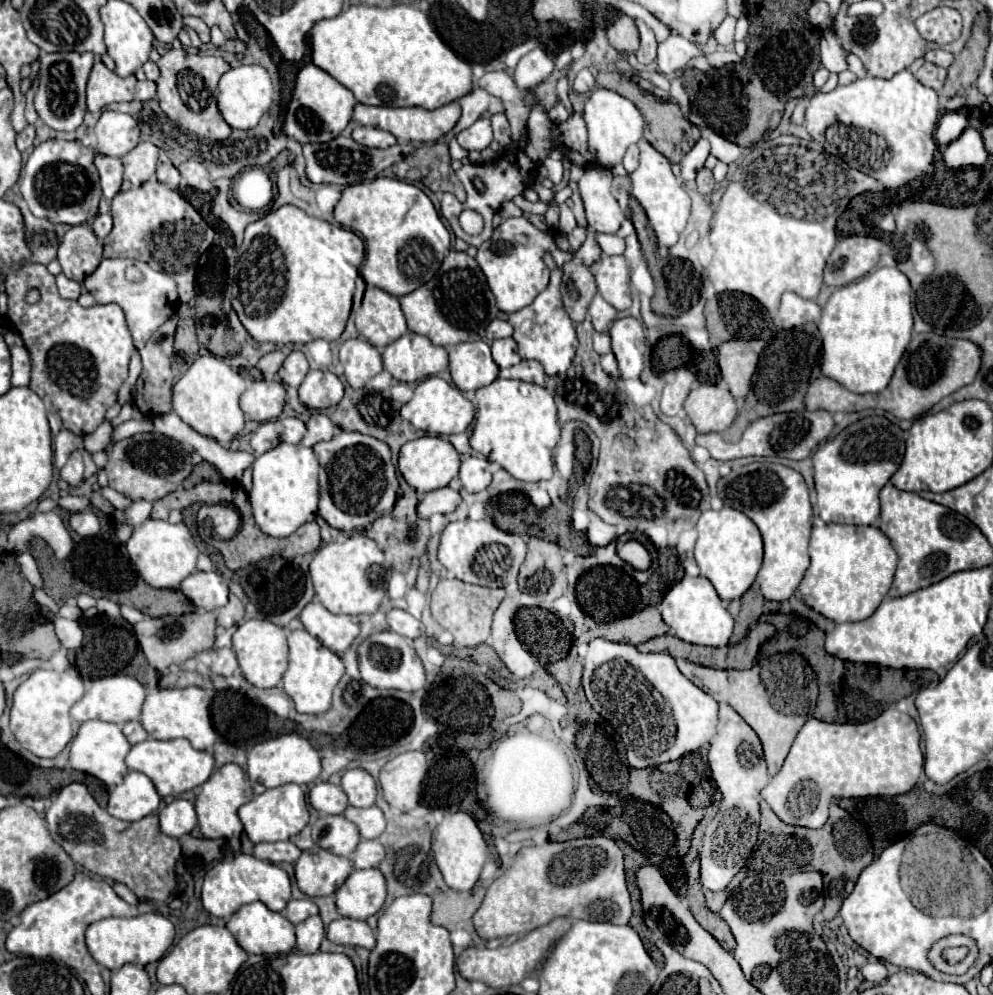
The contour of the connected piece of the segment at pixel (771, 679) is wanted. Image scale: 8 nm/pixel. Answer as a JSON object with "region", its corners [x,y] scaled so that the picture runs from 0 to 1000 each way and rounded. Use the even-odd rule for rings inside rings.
{"region":[[[783,656],[763,664],[763,668],[757,672],[713,672],[709,668],[697,668],[697,664],[689,662],[681,662],[681,668],[699,688],[703,688],[707,694],[713,694],[723,707],[733,707],[749,721],[749,725],[767,745],[775,779],[783,777],[800,741],[818,721],[822,711],[824,686],[814,664],[806,656]],[[765,670],[769,672],[769,684]]]}

